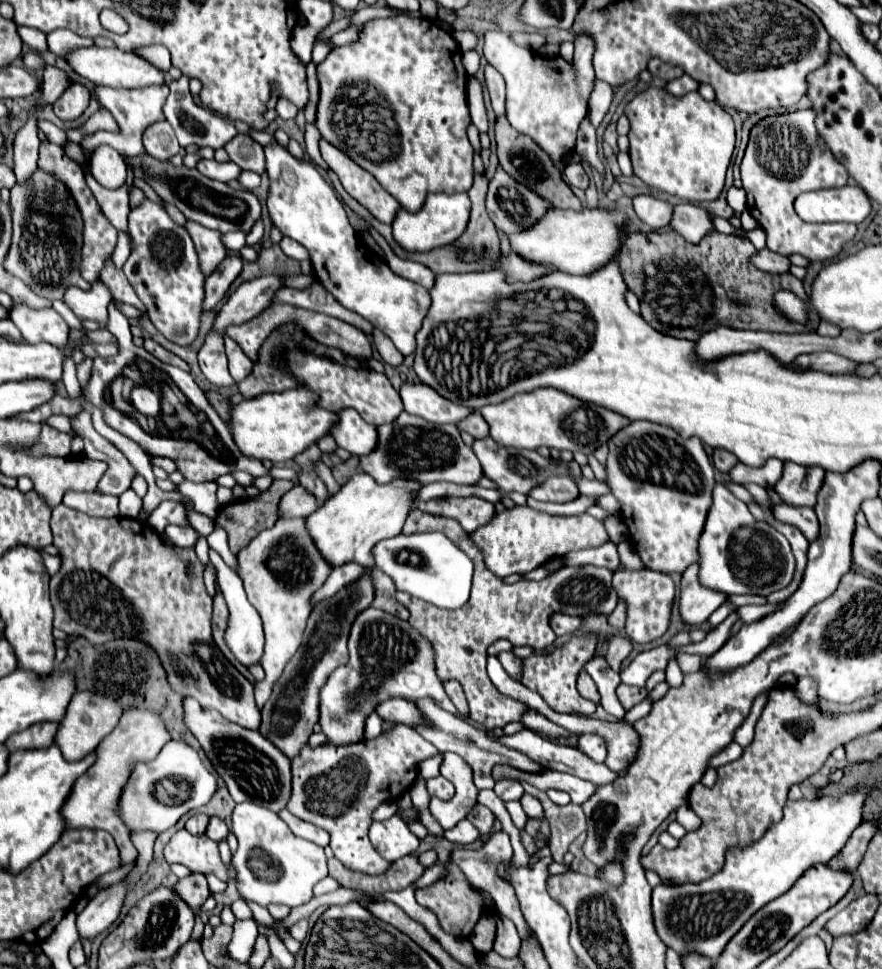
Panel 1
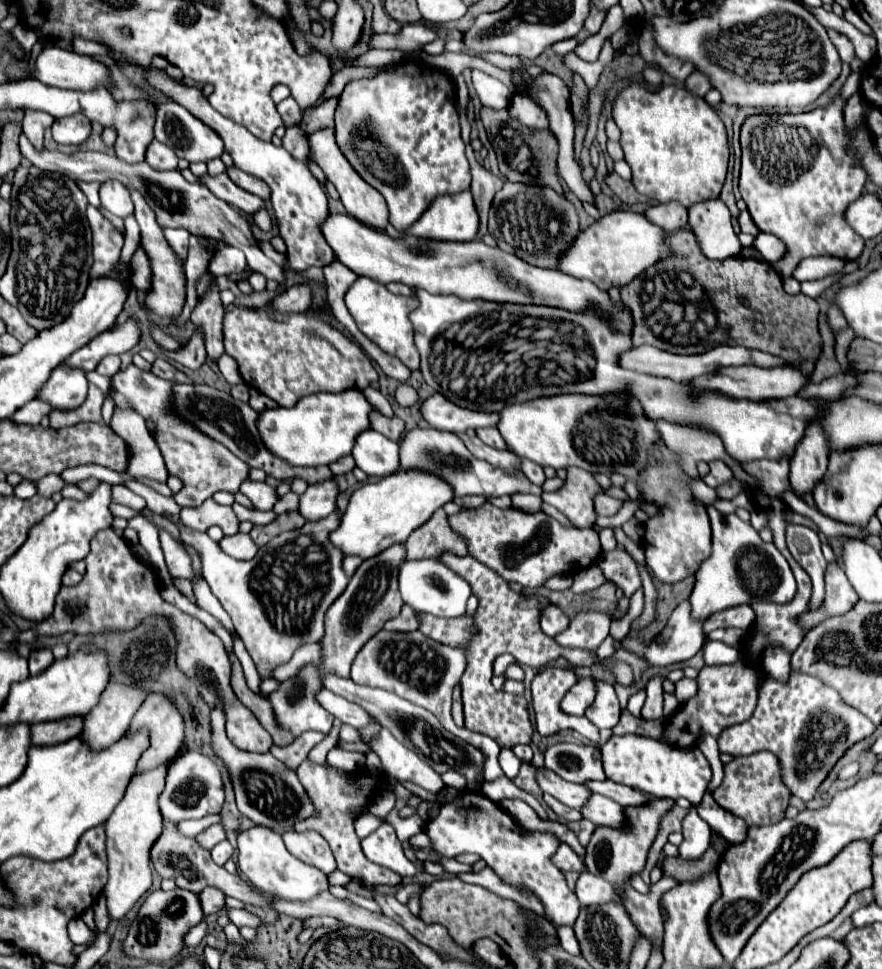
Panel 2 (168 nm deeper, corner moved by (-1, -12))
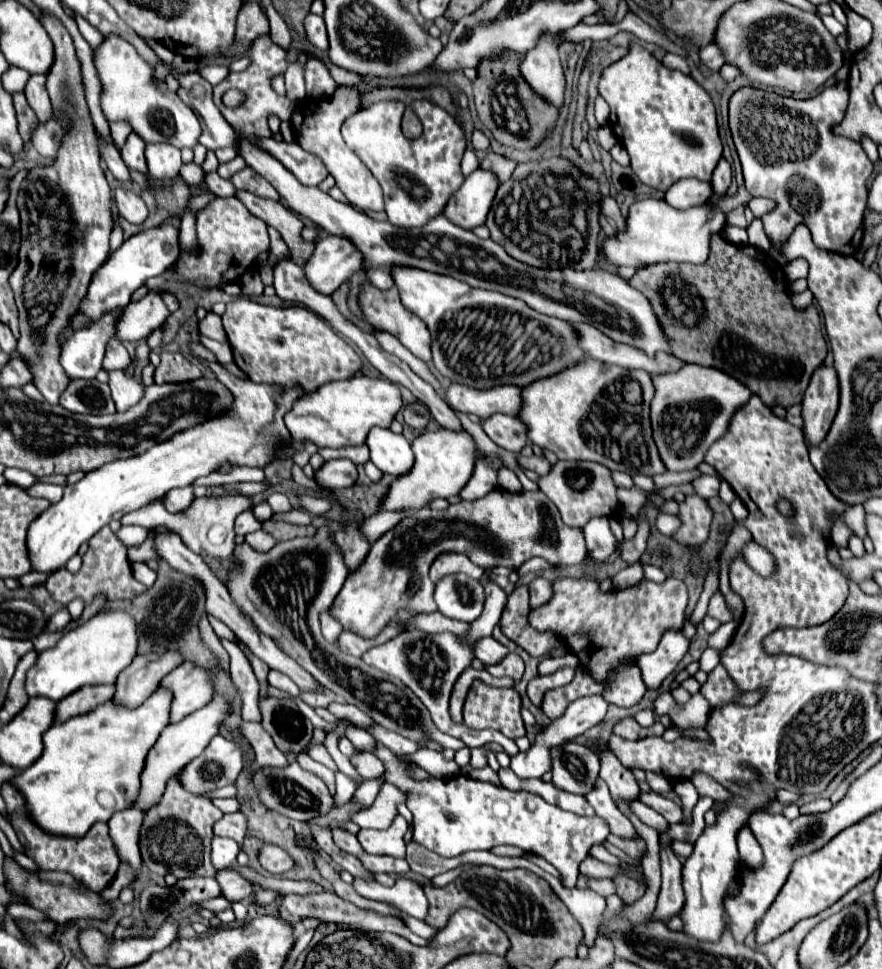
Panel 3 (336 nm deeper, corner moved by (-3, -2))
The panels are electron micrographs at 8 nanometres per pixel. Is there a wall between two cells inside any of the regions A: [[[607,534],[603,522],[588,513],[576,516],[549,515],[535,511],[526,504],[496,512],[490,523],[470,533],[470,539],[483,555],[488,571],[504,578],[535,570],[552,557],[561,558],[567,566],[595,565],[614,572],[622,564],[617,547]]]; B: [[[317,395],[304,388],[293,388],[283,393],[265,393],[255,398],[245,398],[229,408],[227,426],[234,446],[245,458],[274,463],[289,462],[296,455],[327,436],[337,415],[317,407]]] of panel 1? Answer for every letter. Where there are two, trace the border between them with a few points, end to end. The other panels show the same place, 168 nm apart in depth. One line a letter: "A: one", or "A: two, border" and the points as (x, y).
A: two, border (609, 540), (595, 547), (571, 550), (561, 558)
B: one

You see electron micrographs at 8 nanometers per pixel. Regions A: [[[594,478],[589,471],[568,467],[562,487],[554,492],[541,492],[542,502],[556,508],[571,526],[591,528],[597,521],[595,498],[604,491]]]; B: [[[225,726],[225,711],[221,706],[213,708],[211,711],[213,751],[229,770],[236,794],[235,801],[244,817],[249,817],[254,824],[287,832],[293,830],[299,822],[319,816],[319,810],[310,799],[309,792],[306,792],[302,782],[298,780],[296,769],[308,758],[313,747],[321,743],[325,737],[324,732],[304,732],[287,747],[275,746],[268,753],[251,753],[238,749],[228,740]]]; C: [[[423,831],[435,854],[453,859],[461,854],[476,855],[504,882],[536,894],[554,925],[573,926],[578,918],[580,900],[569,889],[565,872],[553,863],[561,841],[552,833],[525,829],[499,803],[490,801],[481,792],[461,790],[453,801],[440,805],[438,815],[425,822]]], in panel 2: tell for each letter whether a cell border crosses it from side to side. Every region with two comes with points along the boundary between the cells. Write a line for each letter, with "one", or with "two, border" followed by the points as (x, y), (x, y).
A: one
B: two, border (271, 751), (279, 760), (295, 772)
C: one

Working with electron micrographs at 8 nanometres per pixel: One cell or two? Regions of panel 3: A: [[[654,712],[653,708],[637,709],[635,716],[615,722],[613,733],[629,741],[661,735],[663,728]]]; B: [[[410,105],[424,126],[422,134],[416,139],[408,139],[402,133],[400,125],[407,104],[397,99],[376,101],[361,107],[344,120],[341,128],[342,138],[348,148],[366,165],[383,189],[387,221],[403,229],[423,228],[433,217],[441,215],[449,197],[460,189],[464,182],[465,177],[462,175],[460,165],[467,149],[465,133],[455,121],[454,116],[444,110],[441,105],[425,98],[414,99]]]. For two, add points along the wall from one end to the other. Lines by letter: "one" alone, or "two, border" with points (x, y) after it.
A: two, border (634, 716), (643, 726), (657, 721)
B: one

